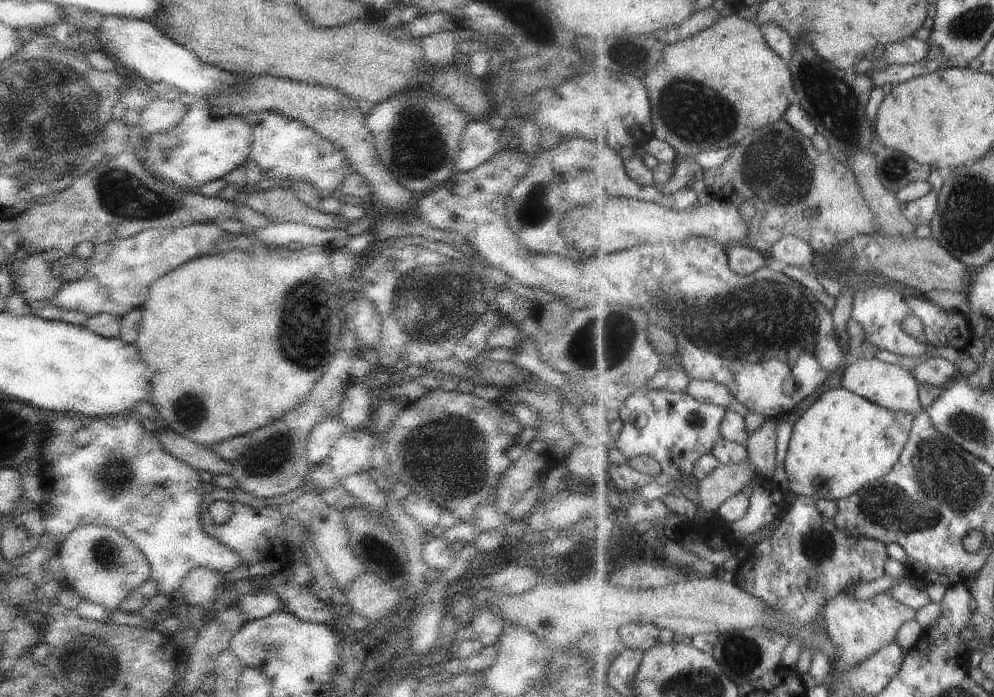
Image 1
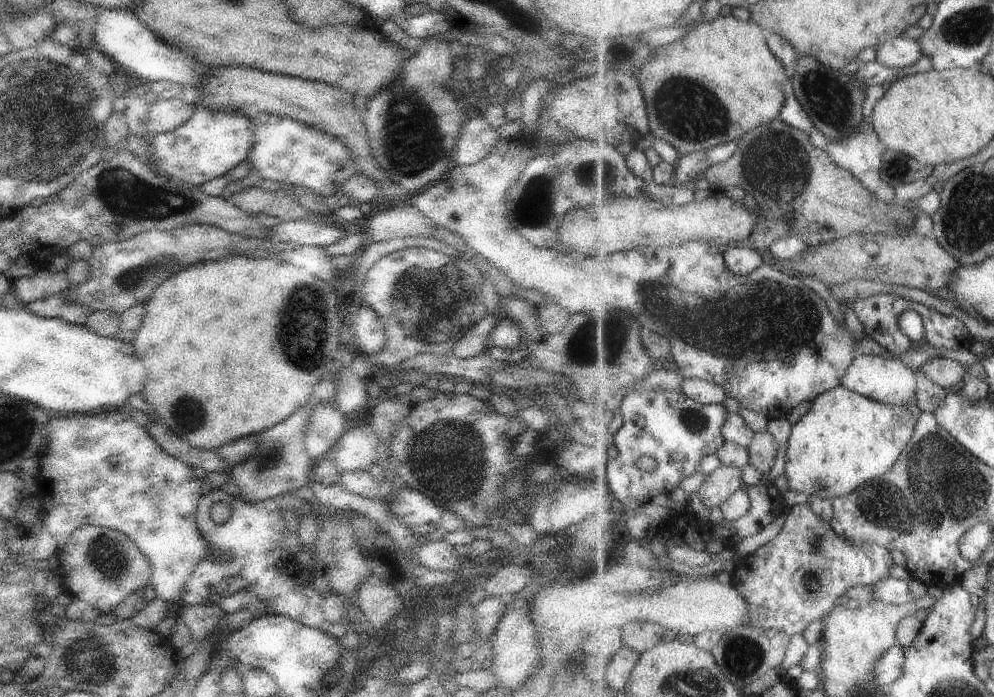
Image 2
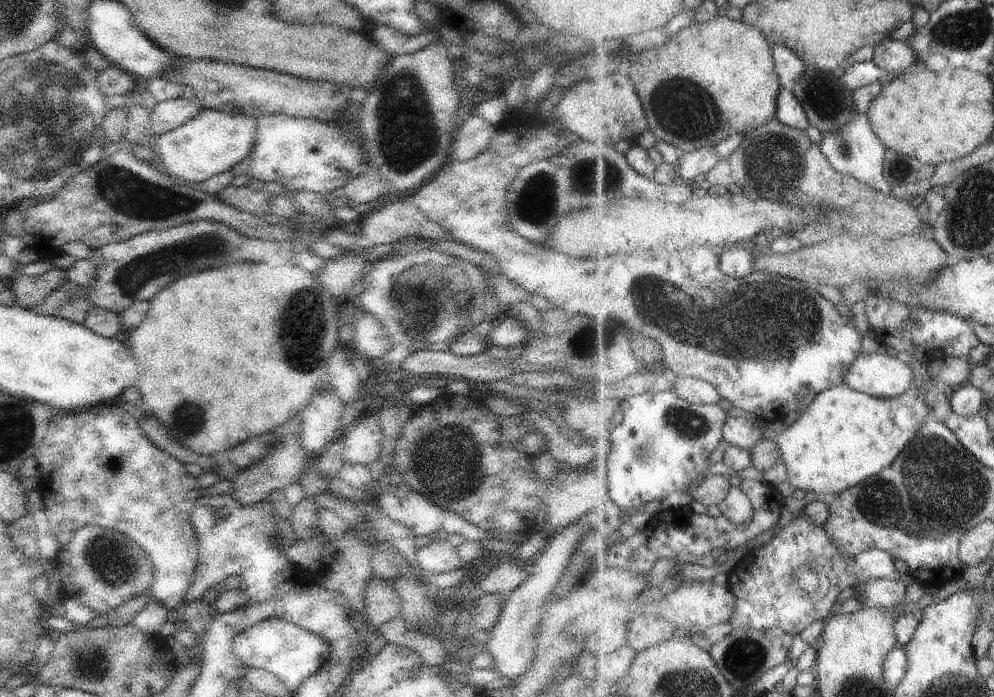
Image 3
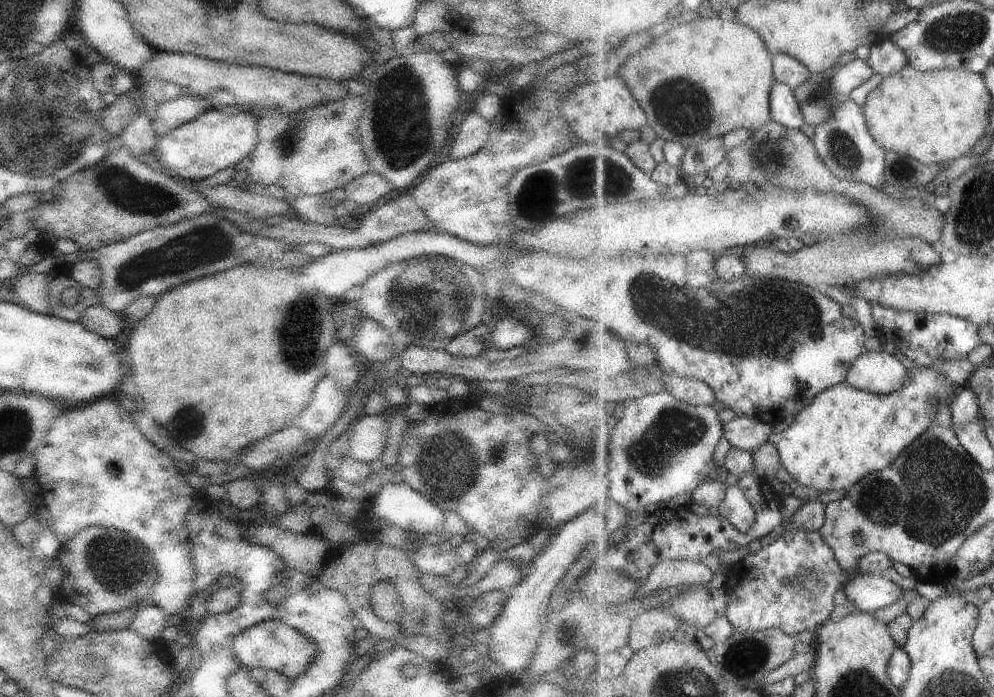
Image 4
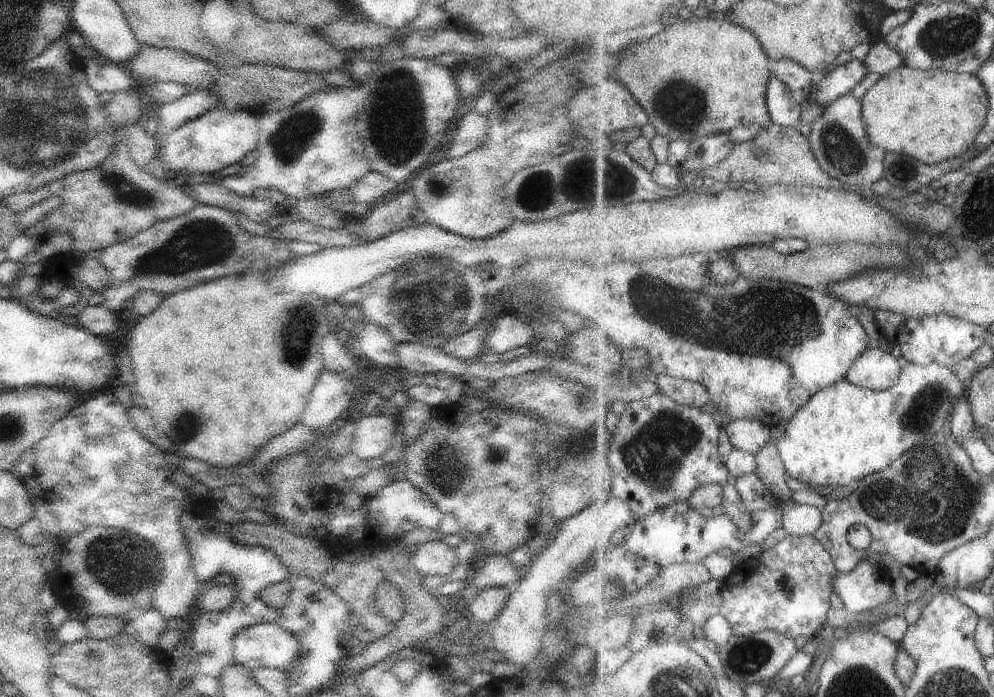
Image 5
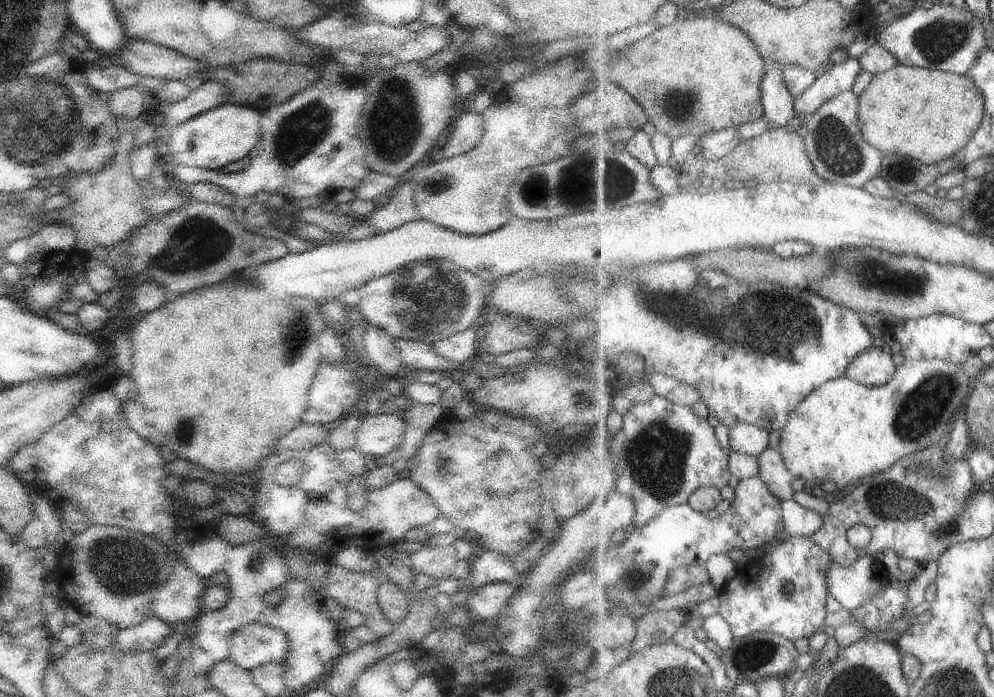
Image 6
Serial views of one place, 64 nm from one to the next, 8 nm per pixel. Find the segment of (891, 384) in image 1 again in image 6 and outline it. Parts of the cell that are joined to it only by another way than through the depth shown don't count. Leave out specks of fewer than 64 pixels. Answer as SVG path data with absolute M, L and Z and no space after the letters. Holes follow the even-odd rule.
M871 347L853 360L847 367L846 375L870 387L881 386L893 378L897 367L892 354L887 354L882 347Z

